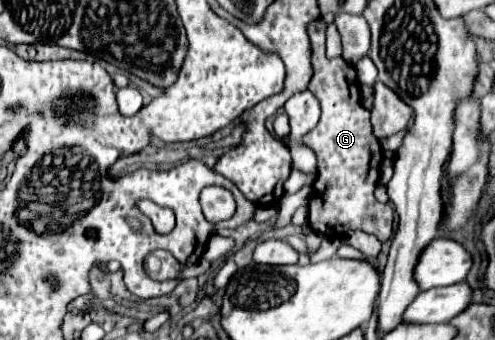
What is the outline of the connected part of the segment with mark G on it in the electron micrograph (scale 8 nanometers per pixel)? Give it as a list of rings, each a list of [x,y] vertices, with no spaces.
[[[322,19],[308,23],[306,31],[312,45],[312,79],[308,89],[318,97],[322,115],[318,125],[302,137],[302,143],[310,147],[318,157],[318,177],[312,185],[312,197],[308,203],[310,227],[322,235],[334,235],[348,229],[360,229],[376,235],[382,243],[392,237],[394,211],[390,205],[382,205],[374,199],[374,187],[378,185],[380,169],[380,143],[370,127],[370,111],[360,103],[360,89],[356,81],[356,69],[342,57],[328,59],[322,43]]]

